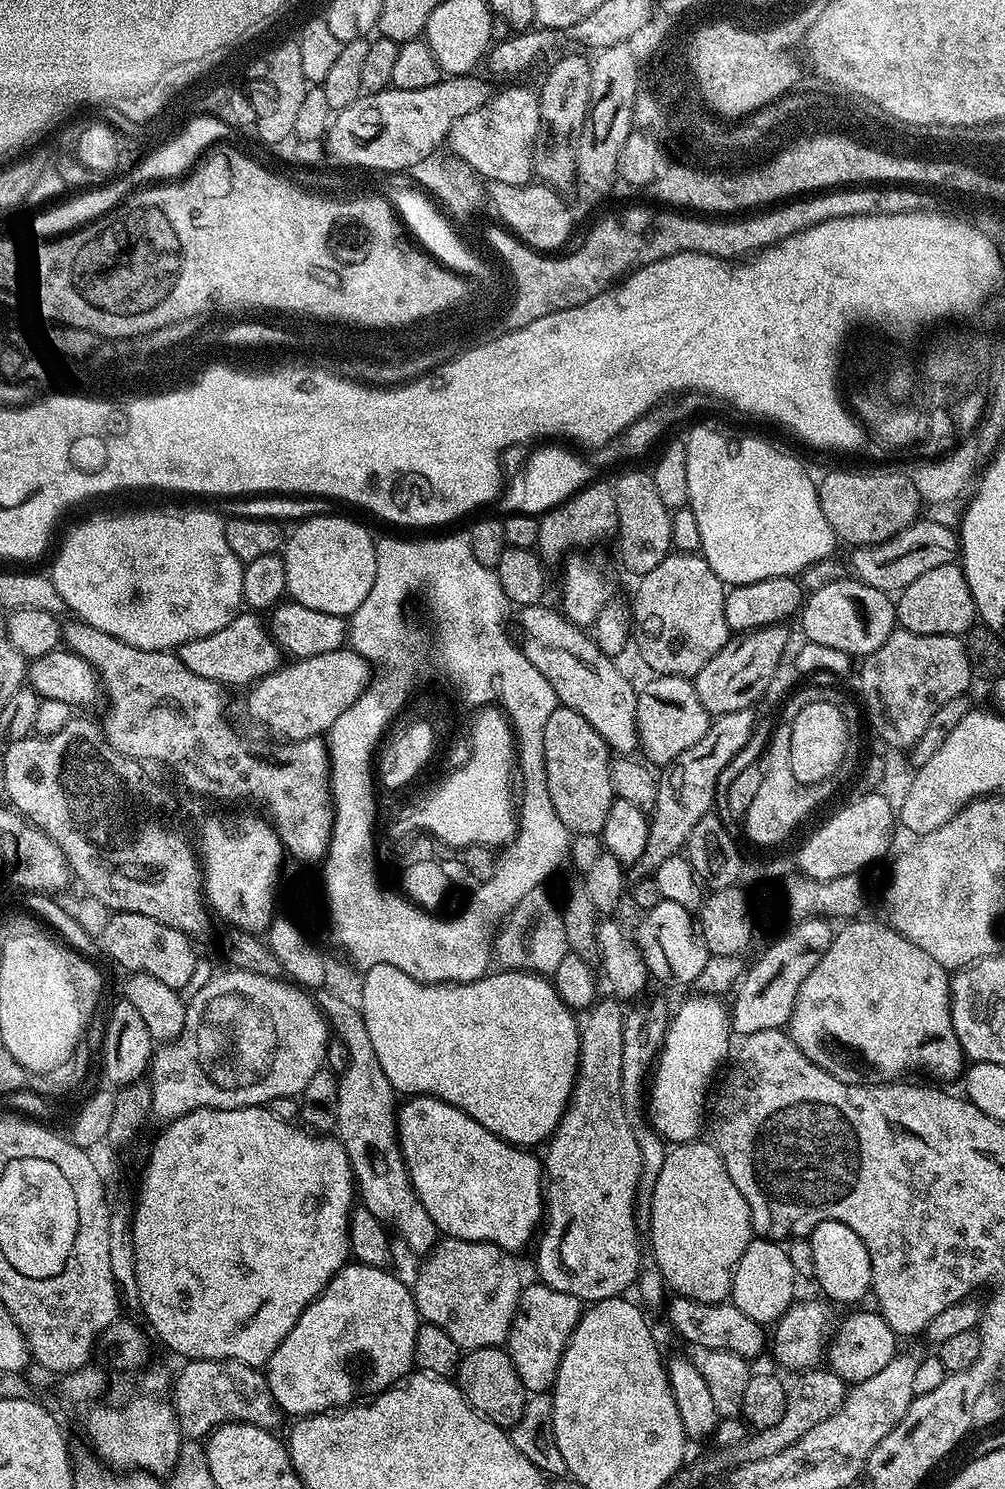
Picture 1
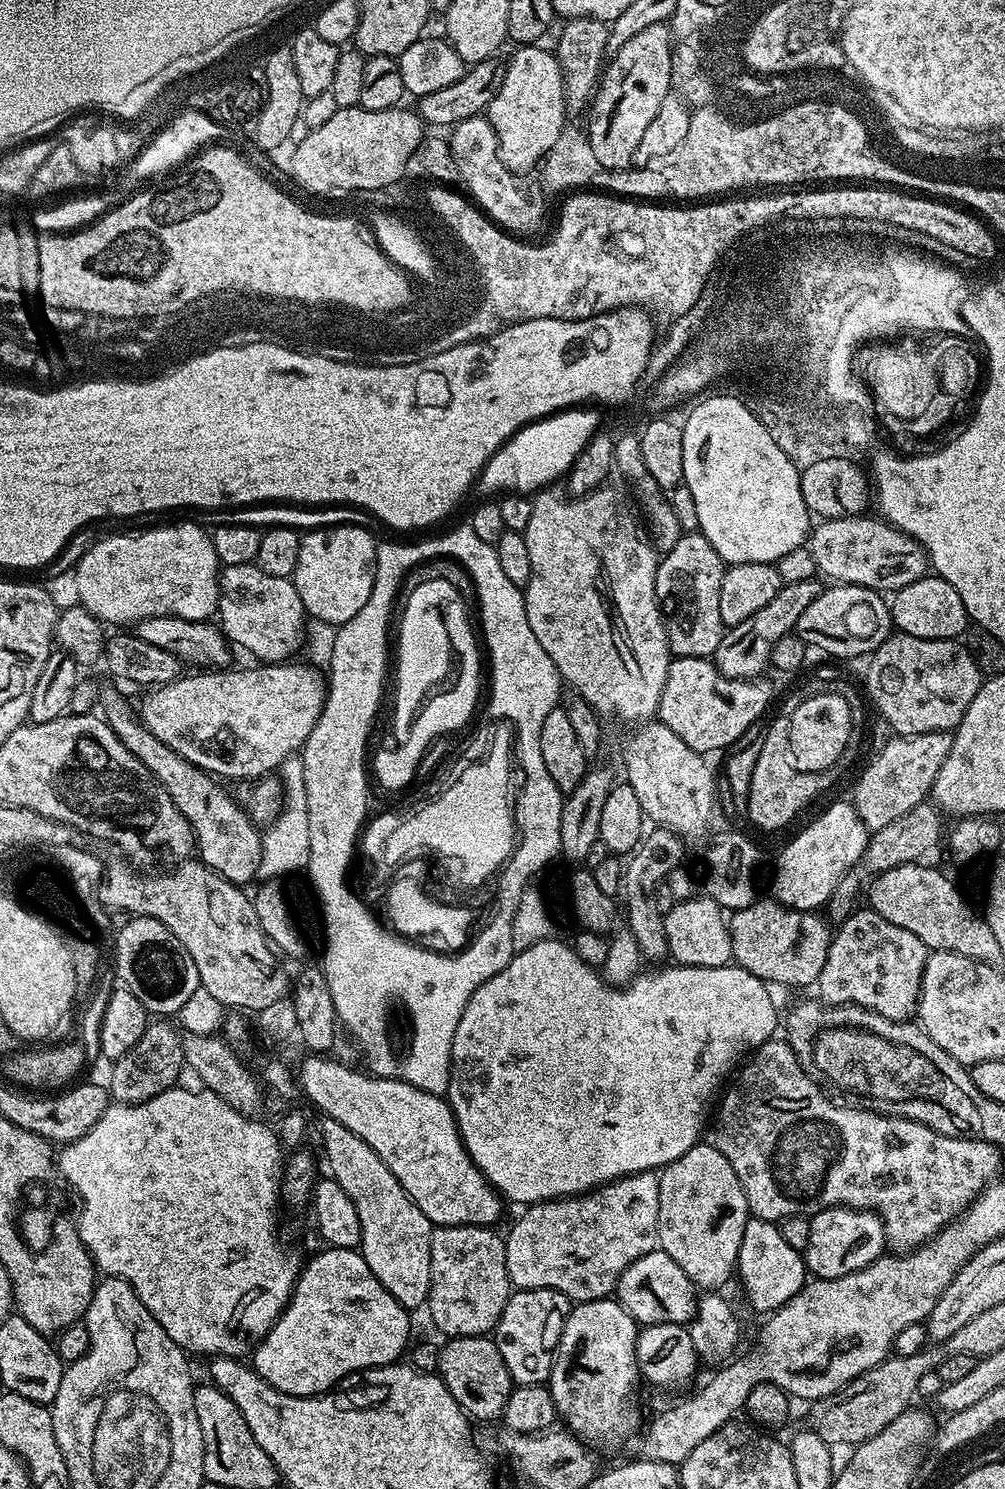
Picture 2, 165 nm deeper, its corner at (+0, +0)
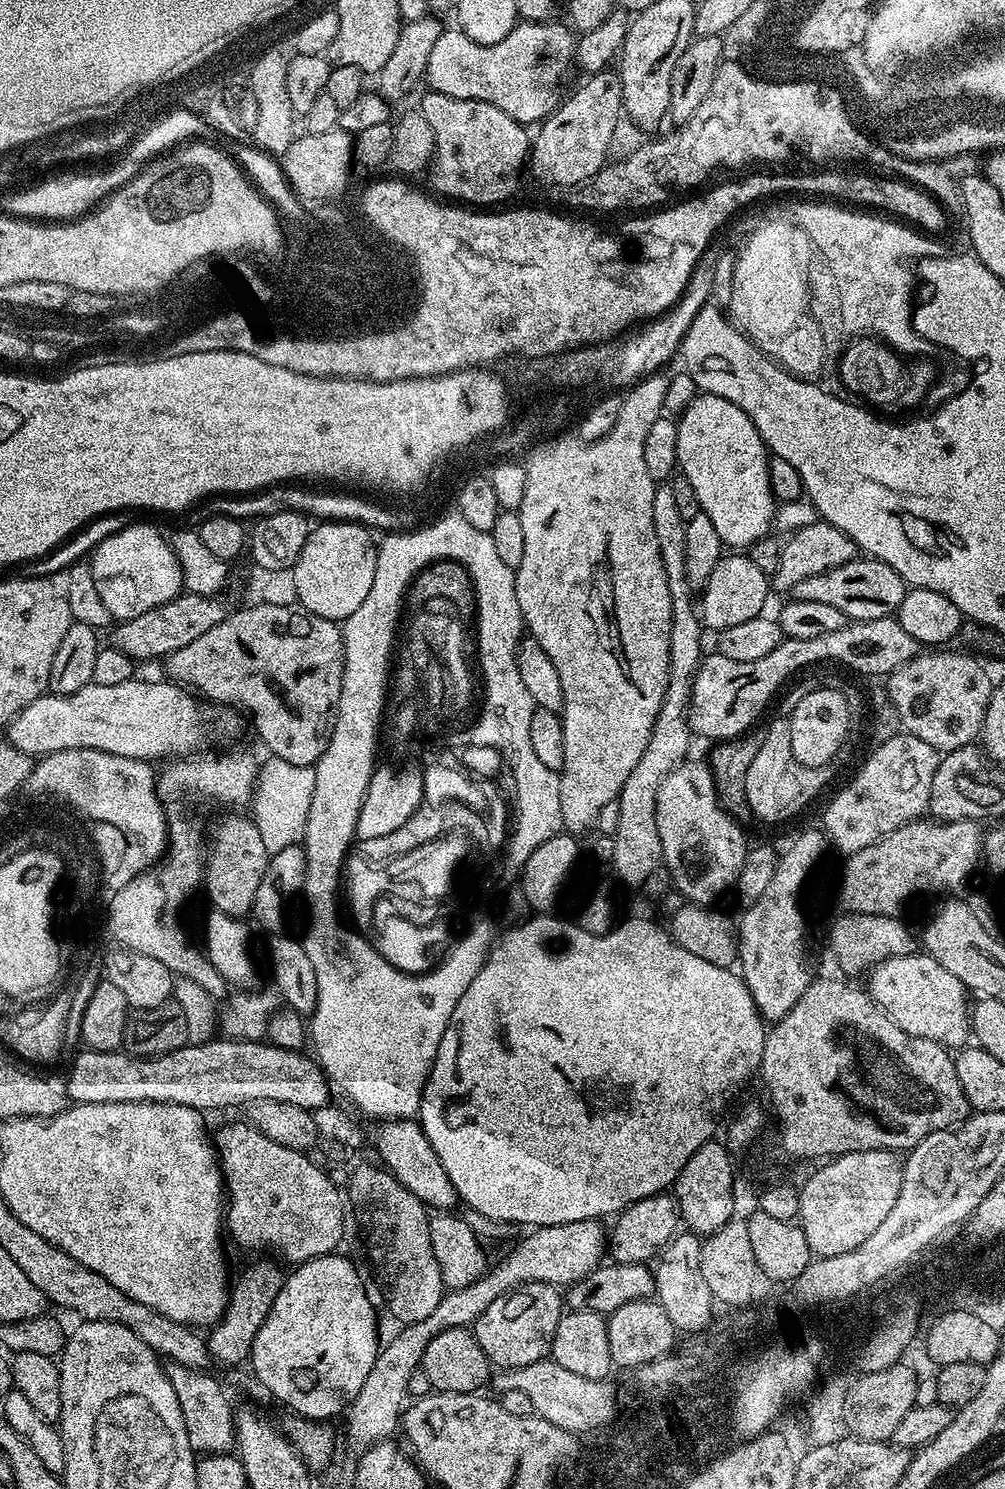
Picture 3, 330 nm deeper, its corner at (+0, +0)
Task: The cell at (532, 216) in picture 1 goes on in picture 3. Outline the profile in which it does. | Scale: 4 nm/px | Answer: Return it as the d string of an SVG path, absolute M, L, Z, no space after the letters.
M431 90L425 93L418 111L434 130L436 152L432 156L430 173L432 184L437 188L435 191L441 197L455 198L472 206L503 205L500 204L503 200L515 194L520 184L520 171L523 168L525 171L530 156L529 129L490 102L450 98Z

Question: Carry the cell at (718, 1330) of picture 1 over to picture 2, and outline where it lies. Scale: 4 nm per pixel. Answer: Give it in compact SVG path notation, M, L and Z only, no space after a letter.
M659 1250L650 1254L642 1254L622 1274L616 1283L614 1299L635 1318L637 1325L646 1324L682 1324L687 1325L696 1317L698 1289L690 1278L686 1278L686 1270L670 1258L670 1254Z

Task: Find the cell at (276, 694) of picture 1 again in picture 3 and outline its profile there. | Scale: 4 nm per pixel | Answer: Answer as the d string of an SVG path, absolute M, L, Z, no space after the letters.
M133 678L126 682L117 682L114 686L98 686L91 683L69 696L45 694L34 702L30 702L30 706L22 709L8 723L6 740L7 743L13 744L18 750L22 750L27 756L33 758L61 752L67 748L93 748L126 758L156 762L159 756L183 758L199 753L201 750L212 750L217 746L227 745L224 744L227 740L243 734L246 720L235 707L221 706L216 702L205 702L203 699L200 701L195 698L200 699L187 687L175 682Z

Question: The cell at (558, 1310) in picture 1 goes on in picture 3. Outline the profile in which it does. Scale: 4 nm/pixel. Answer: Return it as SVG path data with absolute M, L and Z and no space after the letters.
M532 1280L490 1302L490 1307L476 1319L476 1341L482 1346L489 1365L496 1367L497 1364L500 1370L521 1368L530 1362L549 1359L554 1334L565 1311L566 1304L557 1285Z

